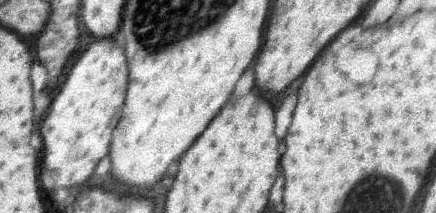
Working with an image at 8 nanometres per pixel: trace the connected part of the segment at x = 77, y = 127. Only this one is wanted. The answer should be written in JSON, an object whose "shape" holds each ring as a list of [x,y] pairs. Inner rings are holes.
{"shape":[[[98,39],[72,63],[60,93],[50,103],[50,113],[42,123],[44,157],[42,157],[42,185],[46,189],[73,187],[79,190],[96,169],[98,161],[109,153],[112,133],[122,115],[128,65],[124,47],[114,39]]]}

